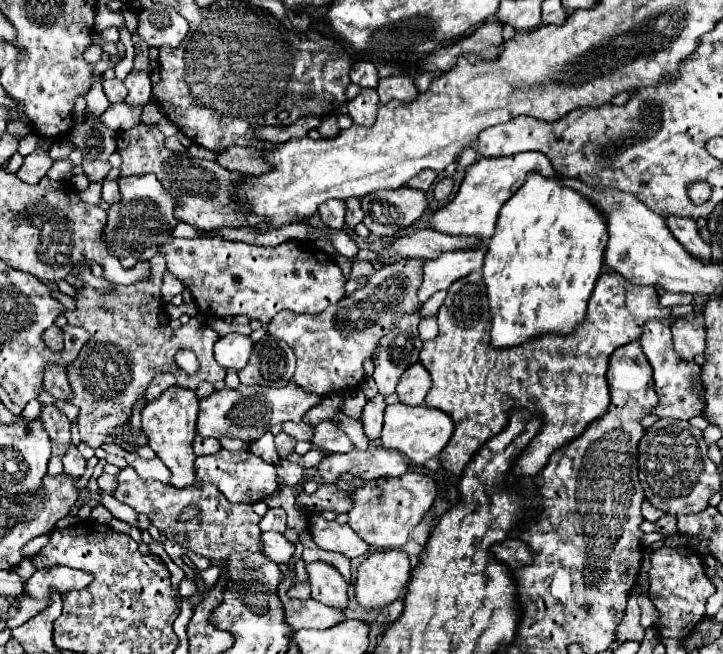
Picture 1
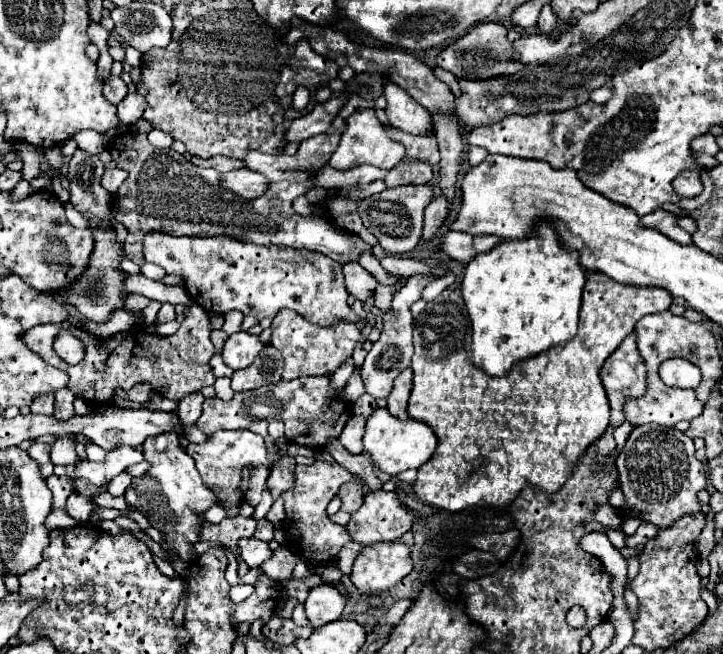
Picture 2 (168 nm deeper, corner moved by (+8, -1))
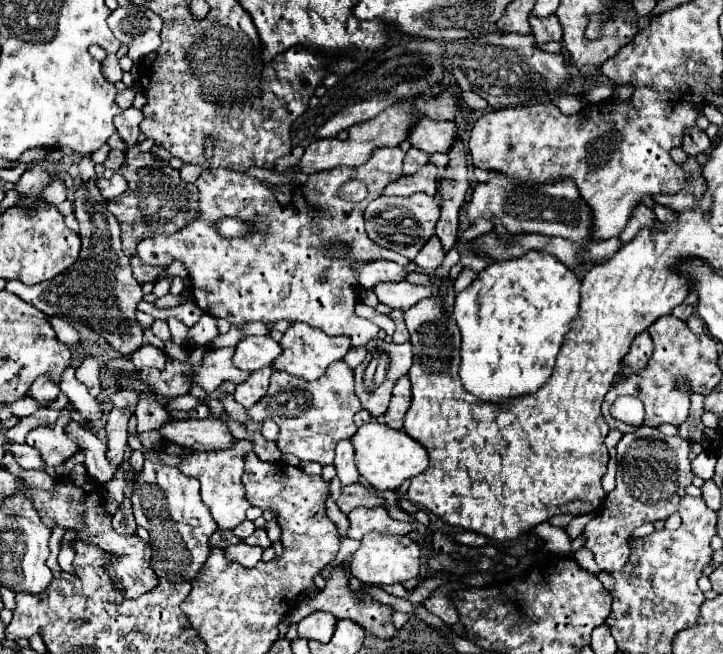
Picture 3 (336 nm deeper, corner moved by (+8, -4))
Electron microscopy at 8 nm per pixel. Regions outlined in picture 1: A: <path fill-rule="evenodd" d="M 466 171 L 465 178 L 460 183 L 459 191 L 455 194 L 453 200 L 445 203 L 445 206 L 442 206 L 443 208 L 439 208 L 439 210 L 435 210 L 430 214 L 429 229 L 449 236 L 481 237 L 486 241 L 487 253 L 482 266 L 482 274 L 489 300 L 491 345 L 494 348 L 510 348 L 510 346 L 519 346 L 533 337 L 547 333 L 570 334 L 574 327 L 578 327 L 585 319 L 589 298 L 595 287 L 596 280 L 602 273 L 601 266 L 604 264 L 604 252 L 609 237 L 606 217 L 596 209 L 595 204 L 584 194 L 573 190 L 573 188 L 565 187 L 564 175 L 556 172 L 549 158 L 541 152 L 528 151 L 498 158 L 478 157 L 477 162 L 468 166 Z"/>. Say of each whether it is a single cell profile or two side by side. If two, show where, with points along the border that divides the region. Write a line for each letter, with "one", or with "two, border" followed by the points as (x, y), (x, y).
A: two, border (557, 172), (544, 175), (529, 171), (524, 182), (500, 207), (494, 231), (485, 240)

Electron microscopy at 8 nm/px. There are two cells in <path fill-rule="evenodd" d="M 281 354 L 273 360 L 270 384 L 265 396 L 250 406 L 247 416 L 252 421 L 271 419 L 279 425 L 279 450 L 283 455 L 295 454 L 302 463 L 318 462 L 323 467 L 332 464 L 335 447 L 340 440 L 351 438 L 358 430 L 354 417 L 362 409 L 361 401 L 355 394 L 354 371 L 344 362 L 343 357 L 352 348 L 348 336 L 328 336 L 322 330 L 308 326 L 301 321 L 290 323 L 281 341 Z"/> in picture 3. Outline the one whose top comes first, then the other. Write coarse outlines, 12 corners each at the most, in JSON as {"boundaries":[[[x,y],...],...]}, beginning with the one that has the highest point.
{"boundaries":[[[290,323],[273,360],[278,372],[317,381],[352,348],[328,336]],[[274,370],[246,410],[279,425],[278,448],[303,464],[334,461],[358,430],[354,371],[313,382]]]}

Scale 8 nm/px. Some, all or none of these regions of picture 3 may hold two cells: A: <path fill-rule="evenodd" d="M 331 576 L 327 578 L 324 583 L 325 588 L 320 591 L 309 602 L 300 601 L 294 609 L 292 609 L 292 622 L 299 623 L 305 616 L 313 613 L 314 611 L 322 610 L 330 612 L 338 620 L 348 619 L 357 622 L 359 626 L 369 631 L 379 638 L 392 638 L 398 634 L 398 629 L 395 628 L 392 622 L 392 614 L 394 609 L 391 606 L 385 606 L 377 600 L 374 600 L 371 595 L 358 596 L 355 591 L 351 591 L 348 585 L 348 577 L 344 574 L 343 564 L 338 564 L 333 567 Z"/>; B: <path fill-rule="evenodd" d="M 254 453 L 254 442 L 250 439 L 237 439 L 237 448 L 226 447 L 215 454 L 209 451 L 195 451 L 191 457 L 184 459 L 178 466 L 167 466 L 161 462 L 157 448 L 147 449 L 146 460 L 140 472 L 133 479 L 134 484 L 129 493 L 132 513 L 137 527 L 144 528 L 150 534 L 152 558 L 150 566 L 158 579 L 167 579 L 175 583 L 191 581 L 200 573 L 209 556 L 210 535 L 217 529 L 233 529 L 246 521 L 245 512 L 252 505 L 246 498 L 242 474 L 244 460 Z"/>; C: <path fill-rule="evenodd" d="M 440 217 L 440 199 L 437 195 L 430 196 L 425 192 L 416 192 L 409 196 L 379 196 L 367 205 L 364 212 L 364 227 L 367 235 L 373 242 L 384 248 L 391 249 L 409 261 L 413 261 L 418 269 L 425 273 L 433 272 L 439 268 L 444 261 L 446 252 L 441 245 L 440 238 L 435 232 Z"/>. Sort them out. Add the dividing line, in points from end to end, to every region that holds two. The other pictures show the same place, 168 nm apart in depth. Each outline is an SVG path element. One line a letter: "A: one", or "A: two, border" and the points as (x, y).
A: one
B: two, border (178, 466), (182, 472), (194, 477), (199, 483), (200, 498), (208, 508), (218, 528)
C: two, border (434, 231), (422, 246), (411, 260)

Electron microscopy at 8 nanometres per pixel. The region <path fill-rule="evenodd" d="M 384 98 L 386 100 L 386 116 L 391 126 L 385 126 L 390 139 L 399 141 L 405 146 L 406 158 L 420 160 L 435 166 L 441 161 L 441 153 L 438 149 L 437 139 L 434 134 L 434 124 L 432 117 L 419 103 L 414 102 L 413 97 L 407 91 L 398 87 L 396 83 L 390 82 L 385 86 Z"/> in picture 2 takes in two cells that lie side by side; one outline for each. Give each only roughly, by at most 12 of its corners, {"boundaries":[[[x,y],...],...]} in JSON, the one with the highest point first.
{"boundaries":[[[385,86],[386,116],[394,129],[434,134],[432,117],[407,91]],[[385,126],[405,146],[406,158],[435,166],[441,161],[435,134],[415,136]]]}

